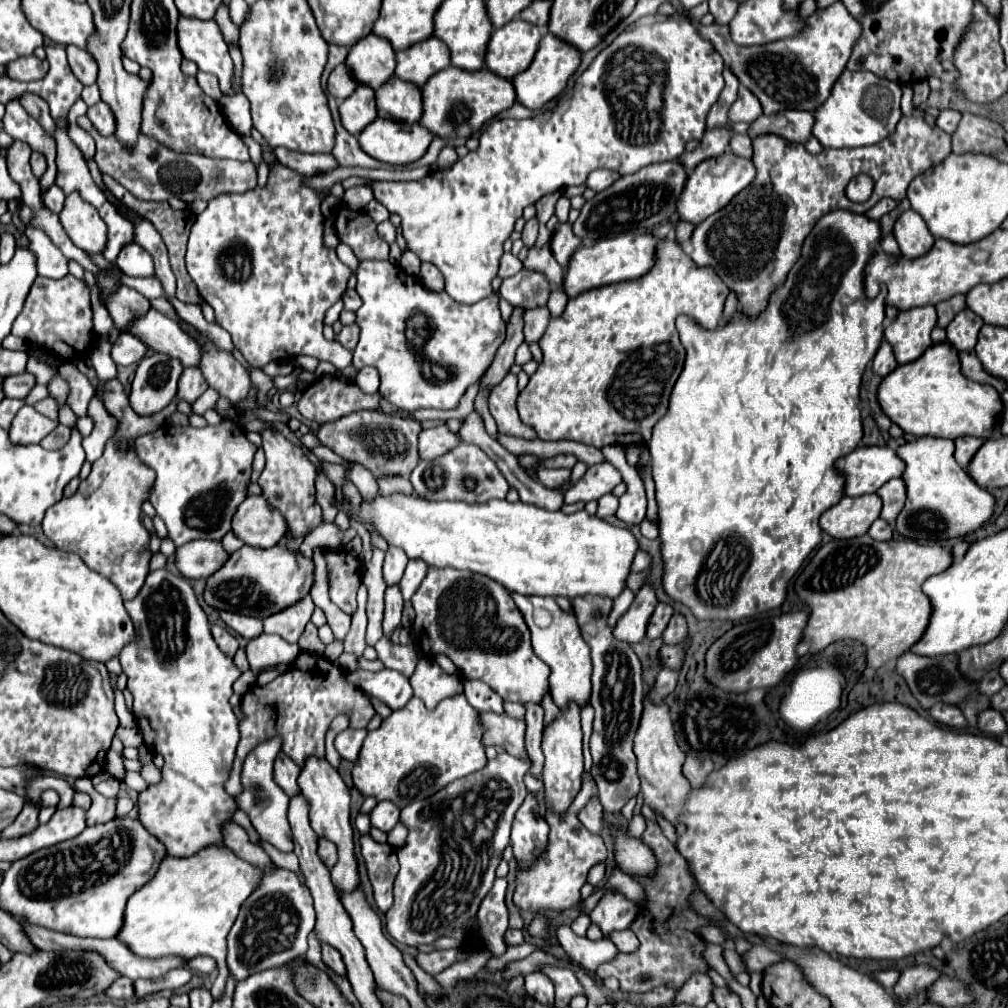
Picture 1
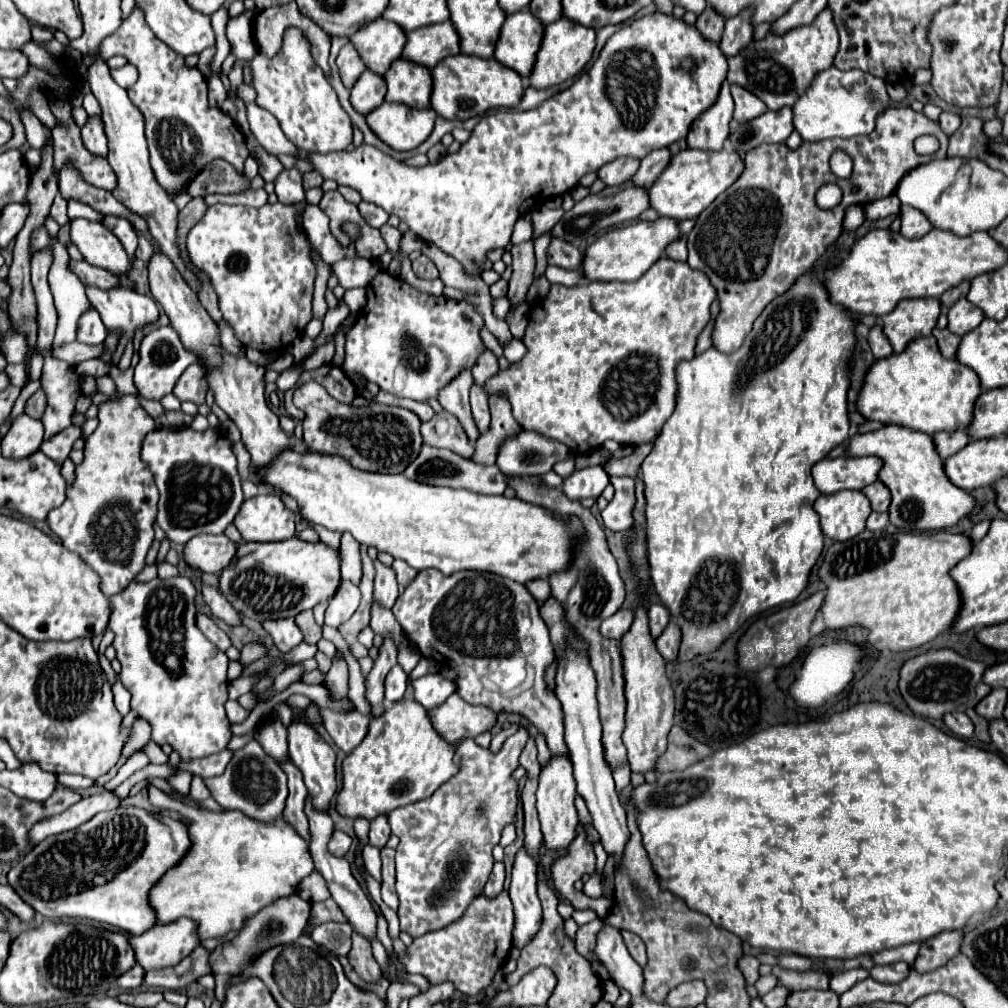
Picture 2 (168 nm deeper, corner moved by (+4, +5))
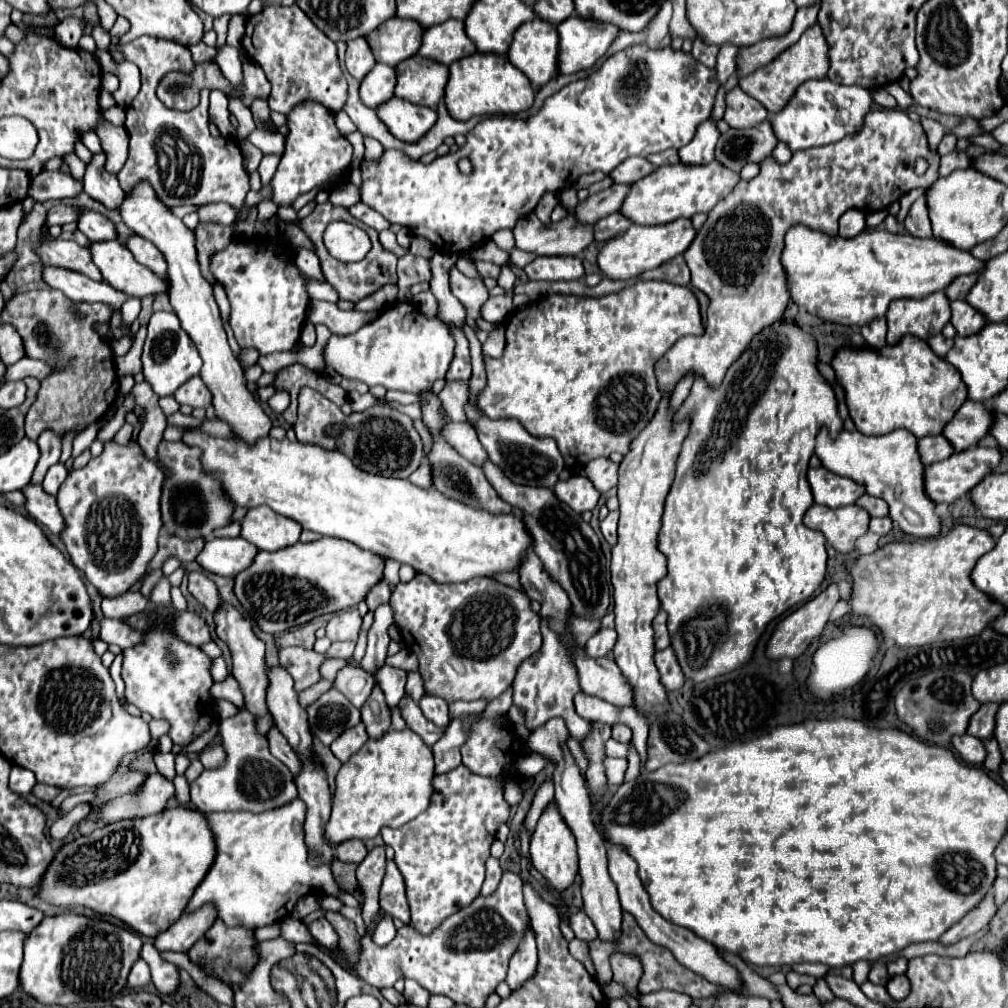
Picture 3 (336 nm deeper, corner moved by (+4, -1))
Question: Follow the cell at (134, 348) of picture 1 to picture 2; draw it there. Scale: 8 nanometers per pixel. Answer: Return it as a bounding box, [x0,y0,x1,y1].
[53,342,105,364]

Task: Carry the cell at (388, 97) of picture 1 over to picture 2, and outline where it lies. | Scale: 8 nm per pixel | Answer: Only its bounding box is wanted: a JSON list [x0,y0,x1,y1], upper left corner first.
[383,60,431,108]

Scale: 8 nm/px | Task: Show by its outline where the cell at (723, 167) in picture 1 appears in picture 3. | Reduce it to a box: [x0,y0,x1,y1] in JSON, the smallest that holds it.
[619,162,741,226]

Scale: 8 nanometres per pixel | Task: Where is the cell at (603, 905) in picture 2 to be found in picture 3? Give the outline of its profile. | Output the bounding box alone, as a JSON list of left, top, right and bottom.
[569,910,597,942]

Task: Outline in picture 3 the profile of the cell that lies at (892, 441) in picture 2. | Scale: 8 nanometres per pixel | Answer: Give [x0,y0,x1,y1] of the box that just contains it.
[815,428,941,536]

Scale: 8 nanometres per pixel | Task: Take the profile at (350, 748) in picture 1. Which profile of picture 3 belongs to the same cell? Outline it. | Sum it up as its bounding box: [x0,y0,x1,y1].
[331,722,369,762]

